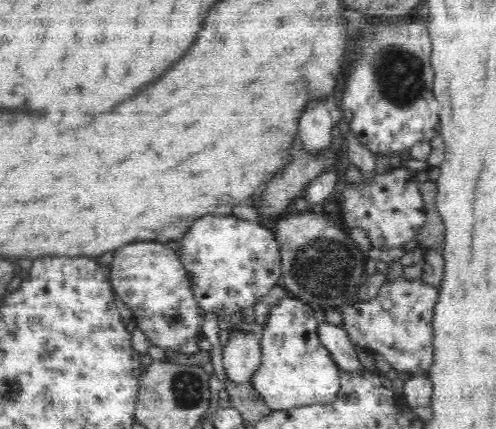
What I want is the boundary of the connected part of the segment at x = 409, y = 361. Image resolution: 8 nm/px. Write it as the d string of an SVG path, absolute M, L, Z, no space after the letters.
M403 276L395 281L386 281L381 287L379 295L368 302L355 302L342 307L342 328L348 333L349 339L357 347L365 347L369 351L378 353L385 361L388 361L393 369L399 372L408 372L412 375L427 375L427 371L434 360L433 349L433 318L437 305L439 289L418 280L405 280Z

